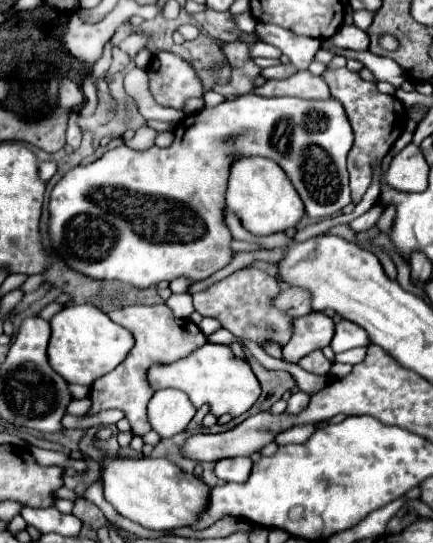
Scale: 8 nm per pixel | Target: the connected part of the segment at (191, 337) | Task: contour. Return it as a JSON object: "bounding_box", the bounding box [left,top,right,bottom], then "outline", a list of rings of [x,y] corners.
{"bounding_box":[87,305,207,435],"outline":[[[131,305],[131,307],[121,307],[113,309],[109,317],[123,325],[133,337],[135,345],[129,351],[127,359],[109,375],[97,379],[91,387],[89,399],[91,399],[91,409],[87,415],[95,415],[105,409],[121,409],[125,417],[129,419],[133,433],[135,435],[145,435],[151,427],[147,421],[147,403],[153,397],[153,387],[149,385],[147,371],[155,363],[175,363],[183,359],[185,355],[193,353],[201,345],[207,343],[207,337],[201,333],[201,329],[195,329],[195,323],[189,319],[175,319],[171,309],[167,305]]]}

